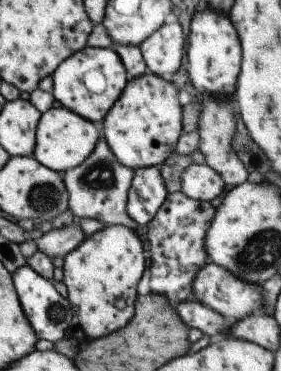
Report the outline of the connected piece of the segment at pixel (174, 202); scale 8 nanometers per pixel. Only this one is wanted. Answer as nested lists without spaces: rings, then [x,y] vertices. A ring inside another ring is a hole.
[[[182,191],[172,193],[165,199],[155,217],[147,224],[147,237],[151,258],[151,292],[166,295],[175,307],[185,300],[194,300],[192,288],[195,276],[209,263],[205,247],[205,236],[214,220],[216,208],[211,202],[200,202]]]

